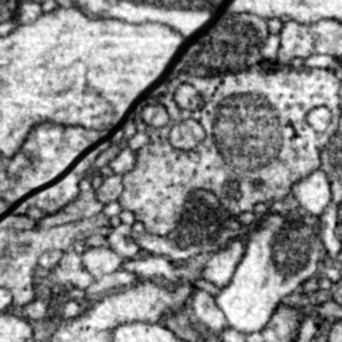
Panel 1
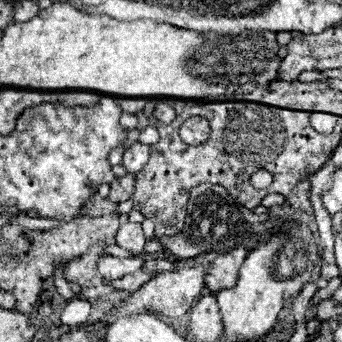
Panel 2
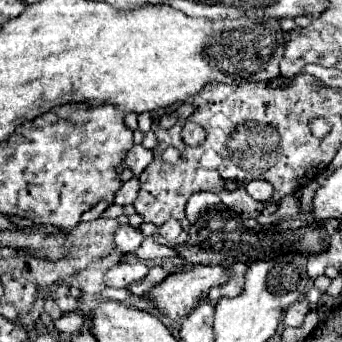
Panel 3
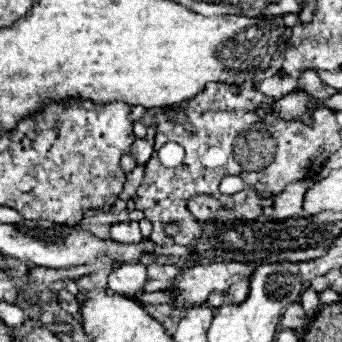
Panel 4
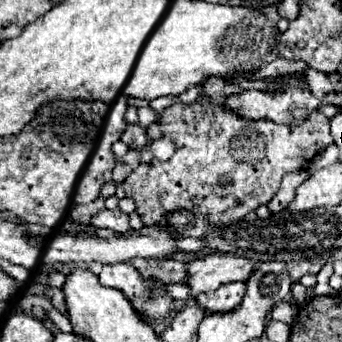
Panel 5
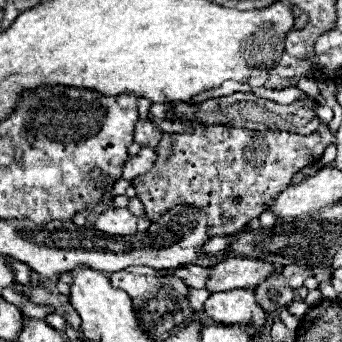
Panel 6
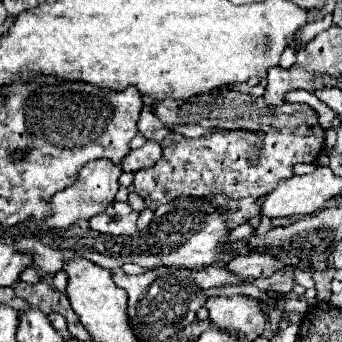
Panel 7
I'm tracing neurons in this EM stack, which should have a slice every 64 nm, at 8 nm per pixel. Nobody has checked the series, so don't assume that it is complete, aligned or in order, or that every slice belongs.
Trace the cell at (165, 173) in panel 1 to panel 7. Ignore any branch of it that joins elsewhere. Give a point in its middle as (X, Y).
(239, 168)

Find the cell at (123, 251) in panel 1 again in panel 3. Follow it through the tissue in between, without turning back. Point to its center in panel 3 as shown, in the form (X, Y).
(129, 238)

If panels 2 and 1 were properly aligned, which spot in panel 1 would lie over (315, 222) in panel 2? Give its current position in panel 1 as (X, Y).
(311, 229)

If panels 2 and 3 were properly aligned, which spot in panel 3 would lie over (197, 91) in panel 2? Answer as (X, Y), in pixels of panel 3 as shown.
(198, 80)

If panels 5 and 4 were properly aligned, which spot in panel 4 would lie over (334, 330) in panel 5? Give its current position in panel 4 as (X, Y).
(341, 335)

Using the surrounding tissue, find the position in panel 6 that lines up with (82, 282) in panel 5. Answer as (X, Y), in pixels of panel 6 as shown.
(92, 289)

